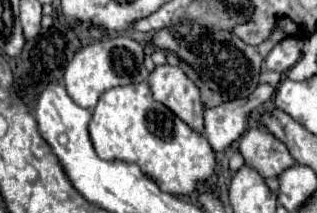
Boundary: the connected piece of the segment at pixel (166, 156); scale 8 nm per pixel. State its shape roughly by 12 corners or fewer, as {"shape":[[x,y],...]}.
{"shape":[[148,83],[100,95],[88,125],[102,159],[136,163],[192,195],[214,173],[202,133]]}

